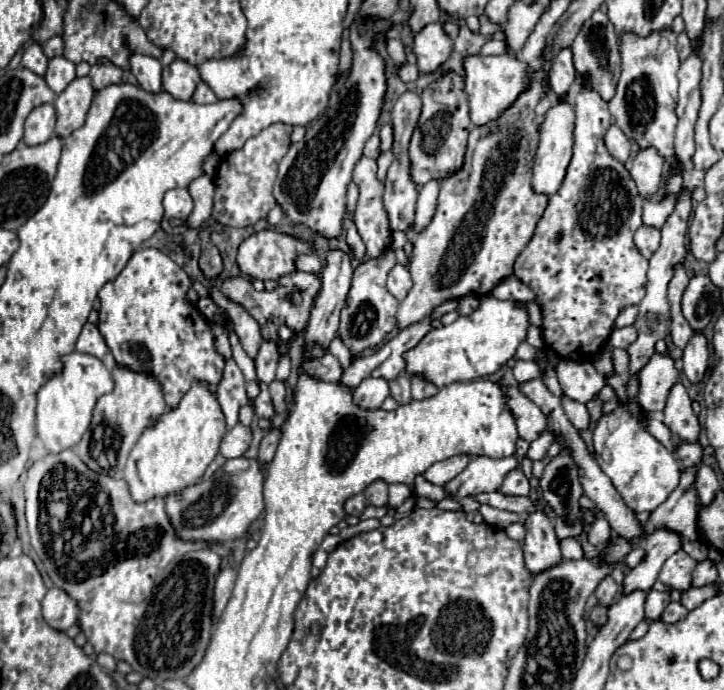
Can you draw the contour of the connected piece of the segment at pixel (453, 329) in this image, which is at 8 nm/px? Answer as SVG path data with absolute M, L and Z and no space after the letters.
M489 295L489 299L481 299L481 305L477 311L473 311L467 317L457 317L455 323L451 325L443 325L439 329L431 329L421 343L417 343L417 347L405 351L405 373L409 377L413 375L421 375L423 379L429 379L429 383L433 383L435 387L445 387L449 383L457 383L457 381L473 381L485 375L495 373L501 365L505 365L509 359L515 357L517 345L525 339L527 335L527 327L529 327L529 317L527 311L521 309L515 301L499 301L495 297Z

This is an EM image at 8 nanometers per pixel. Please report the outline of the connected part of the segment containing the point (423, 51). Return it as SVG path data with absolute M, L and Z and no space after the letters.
M441 23L427 25L421 33L417 33L413 41L413 51L417 55L417 67L421 73L433 73L441 67L453 49L453 41L443 31Z

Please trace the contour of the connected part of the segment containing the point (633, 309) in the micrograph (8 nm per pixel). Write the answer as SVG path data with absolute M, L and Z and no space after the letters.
M637 305L625 307L625 309L619 313L619 317L617 317L617 321L615 321L615 327L627 327L627 325L633 325L635 319L637 319L637 313L639 313L639 307L637 307Z

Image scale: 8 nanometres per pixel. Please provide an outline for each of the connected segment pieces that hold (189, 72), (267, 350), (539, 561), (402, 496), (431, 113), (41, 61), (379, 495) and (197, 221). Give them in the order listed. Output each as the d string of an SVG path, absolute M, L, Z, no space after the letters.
M175 59L171 65L163 67L163 89L171 93L175 99L189 101L199 83L201 77L197 67L185 63L183 59Z
M263 341L259 355L255 359L255 367L257 367L257 379L263 383L271 383L275 379L275 371L277 371L277 363L279 363L279 351L275 347L275 343L271 341Z
M535 511L527 517L525 541L523 541L523 559L531 575L537 575L549 567L555 567L561 561L561 549L553 523L543 511Z
M391 483L389 485L389 507L399 507L407 497L411 495L411 489L405 483Z
M447 73L439 81L431 83L421 93L421 97L423 97L423 111L409 143L411 179L417 185L425 185L429 179L445 179L463 165L467 135L471 127L469 103L463 91L463 77Z
M31 43L25 49L21 65L27 67L27 69L31 69L37 75L43 75L45 73L45 69L47 69L47 57L45 57L45 53L43 53L43 49L41 49L39 43Z
M373 481L365 489L365 497L371 505L375 507L385 507L387 505L387 483L385 481Z
M199 175L197 179L193 179L193 183L189 183L187 189L193 197L195 207L193 207L193 213L187 217L185 225L189 229L199 229L211 217L215 185L213 185L213 179L209 175Z

